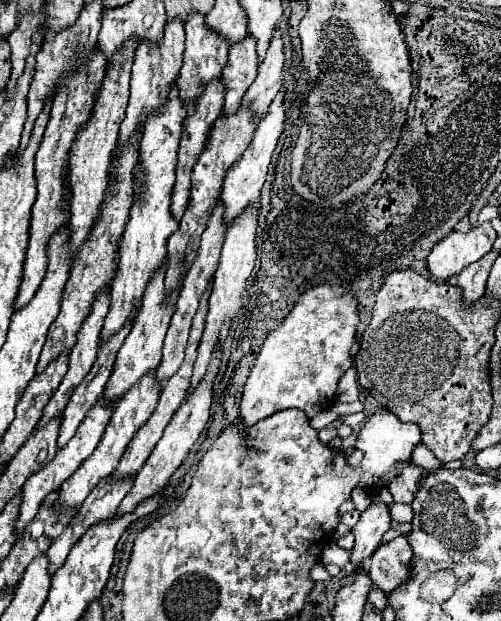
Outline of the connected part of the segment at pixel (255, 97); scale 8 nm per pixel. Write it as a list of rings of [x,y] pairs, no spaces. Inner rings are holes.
[[[274,29],[274,37],[270,41],[268,53],[258,67],[258,77],[246,91],[244,99],[250,101],[252,109],[256,111],[258,119],[266,115],[270,101],[282,89],[282,65],[284,65],[284,41],[280,29]]]

